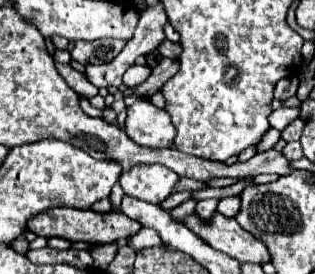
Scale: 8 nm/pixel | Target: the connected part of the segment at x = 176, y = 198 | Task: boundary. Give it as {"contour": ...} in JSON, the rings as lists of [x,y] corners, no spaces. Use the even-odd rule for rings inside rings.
{"contour":[[[182,191],[173,193],[168,198],[166,198],[166,200],[164,200],[164,202],[162,202],[160,205],[165,210],[171,211],[183,202],[189,200],[191,198],[192,193],[193,191]]]}

